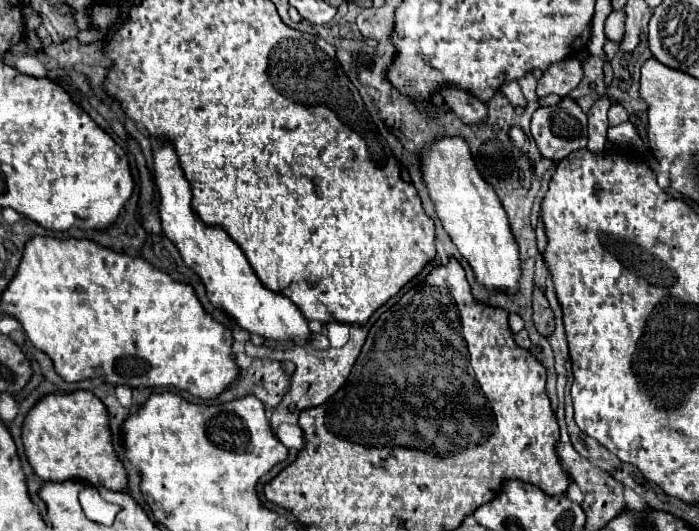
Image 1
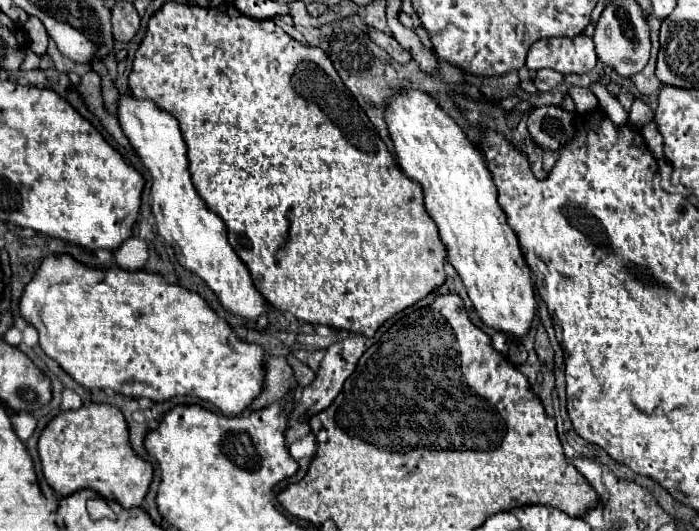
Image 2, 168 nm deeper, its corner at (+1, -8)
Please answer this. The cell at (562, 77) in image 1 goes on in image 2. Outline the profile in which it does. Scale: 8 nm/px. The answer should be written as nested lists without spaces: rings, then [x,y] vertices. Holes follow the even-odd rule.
[[[543,69],[543,71],[539,71],[537,73],[537,77],[535,77],[535,87],[539,89],[539,91],[549,91],[549,89],[553,89],[557,83],[561,83],[561,79],[563,79],[563,75],[561,73],[557,73],[557,71],[553,71],[553,69]]]

